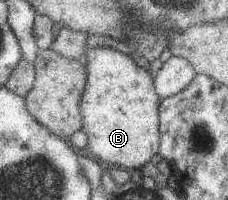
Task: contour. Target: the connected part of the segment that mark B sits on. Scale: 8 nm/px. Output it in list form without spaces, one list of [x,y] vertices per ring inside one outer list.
[[[88,48],[88,83],[82,96],[83,131],[87,134],[86,152],[115,167],[133,171],[145,166],[160,152],[162,134],[160,107],[162,97],[157,92],[153,76],[135,59],[115,48]]]

